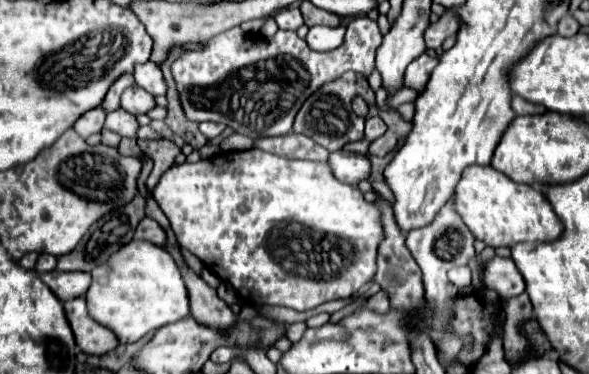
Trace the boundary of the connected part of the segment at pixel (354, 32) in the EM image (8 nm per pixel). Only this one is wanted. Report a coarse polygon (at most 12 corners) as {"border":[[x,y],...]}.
{"border":[[355,18],[315,52],[295,32],[239,26],[173,62],[185,116],[283,136],[383,36]]}

